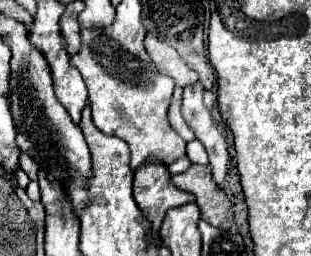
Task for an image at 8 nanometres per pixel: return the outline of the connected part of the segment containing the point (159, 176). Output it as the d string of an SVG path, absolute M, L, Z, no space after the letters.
M150 160L150 164L142 164L142 168L134 172L134 200L152 222L152 230L158 232L166 212L194 202L194 194L184 192L170 182L166 164L154 164L154 160Z

